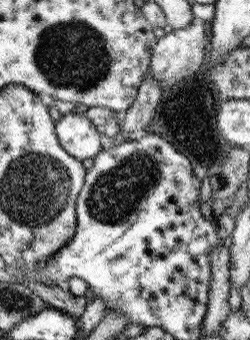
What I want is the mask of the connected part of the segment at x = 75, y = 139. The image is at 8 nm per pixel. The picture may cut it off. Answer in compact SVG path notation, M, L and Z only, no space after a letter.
M67 112L54 122L54 131L59 146L77 160L93 158L104 142L84 114Z

